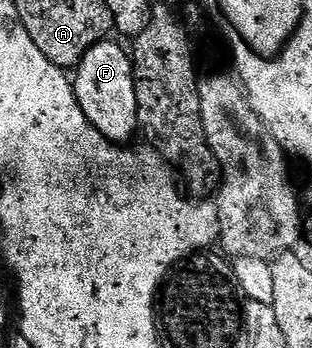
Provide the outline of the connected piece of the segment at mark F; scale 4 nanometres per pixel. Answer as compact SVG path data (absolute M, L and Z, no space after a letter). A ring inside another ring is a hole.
M99 41L89 49L87 56L83 56L83 60L75 67L71 81L79 108L83 108L83 116L87 116L91 125L109 142L125 144L139 130L133 59L126 47L124 50L119 43L109 41Z

